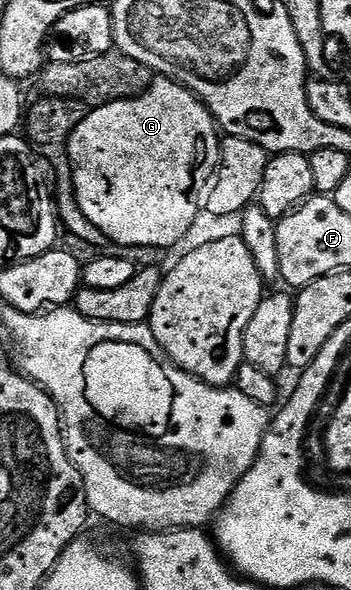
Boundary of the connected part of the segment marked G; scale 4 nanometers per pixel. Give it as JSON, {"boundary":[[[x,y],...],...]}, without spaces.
{"boundary":[[[167,78],[153,79],[152,83],[140,96],[132,96],[128,100],[115,100],[113,104],[103,104],[101,108],[93,108],[74,134],[68,140],[68,157],[72,163],[72,187],[76,192],[76,204],[79,215],[87,218],[102,234],[108,236],[113,245],[120,244],[124,248],[158,248],[167,250],[172,248],[184,235],[193,231],[196,216],[202,210],[202,201],[213,183],[220,167],[220,141],[222,133],[210,110],[203,104],[189,88],[183,88],[176,80]]]}

